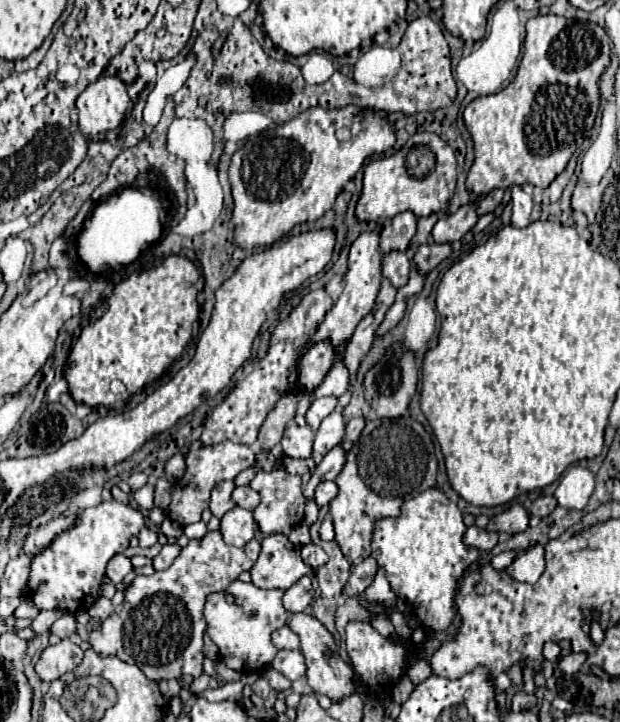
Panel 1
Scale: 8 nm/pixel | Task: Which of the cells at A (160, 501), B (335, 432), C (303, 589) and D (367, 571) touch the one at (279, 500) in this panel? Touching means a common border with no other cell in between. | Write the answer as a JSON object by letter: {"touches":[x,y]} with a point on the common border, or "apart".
{"A":"apart","B":"apart","C":"apart","D":"apart"}

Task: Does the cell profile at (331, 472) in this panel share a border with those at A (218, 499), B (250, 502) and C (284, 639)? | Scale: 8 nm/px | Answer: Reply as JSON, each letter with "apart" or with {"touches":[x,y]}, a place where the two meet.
{"A":"apart","B":"apart","C":"apart"}

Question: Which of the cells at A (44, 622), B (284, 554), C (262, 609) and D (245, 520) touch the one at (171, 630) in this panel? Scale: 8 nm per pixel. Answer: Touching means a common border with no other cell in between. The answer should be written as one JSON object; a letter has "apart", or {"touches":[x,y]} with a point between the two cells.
{"A":"apart","B":{"touches":[258,555]},"C":{"touches":[206,600]},"D":{"touches":[232,544]}}

